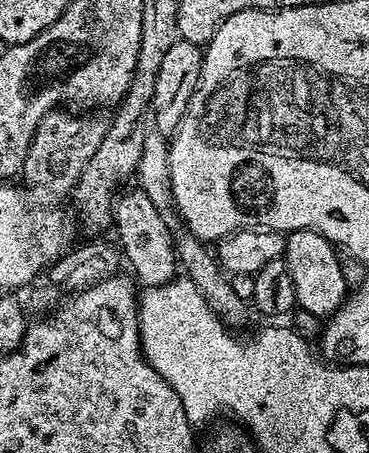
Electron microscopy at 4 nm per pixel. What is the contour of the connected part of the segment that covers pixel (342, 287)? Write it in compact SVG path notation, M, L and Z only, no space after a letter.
M296 229L285 236L282 259L286 263L290 279L294 279L296 304L303 312L318 319L327 319L338 311L350 288L342 277L337 246L320 233Z

